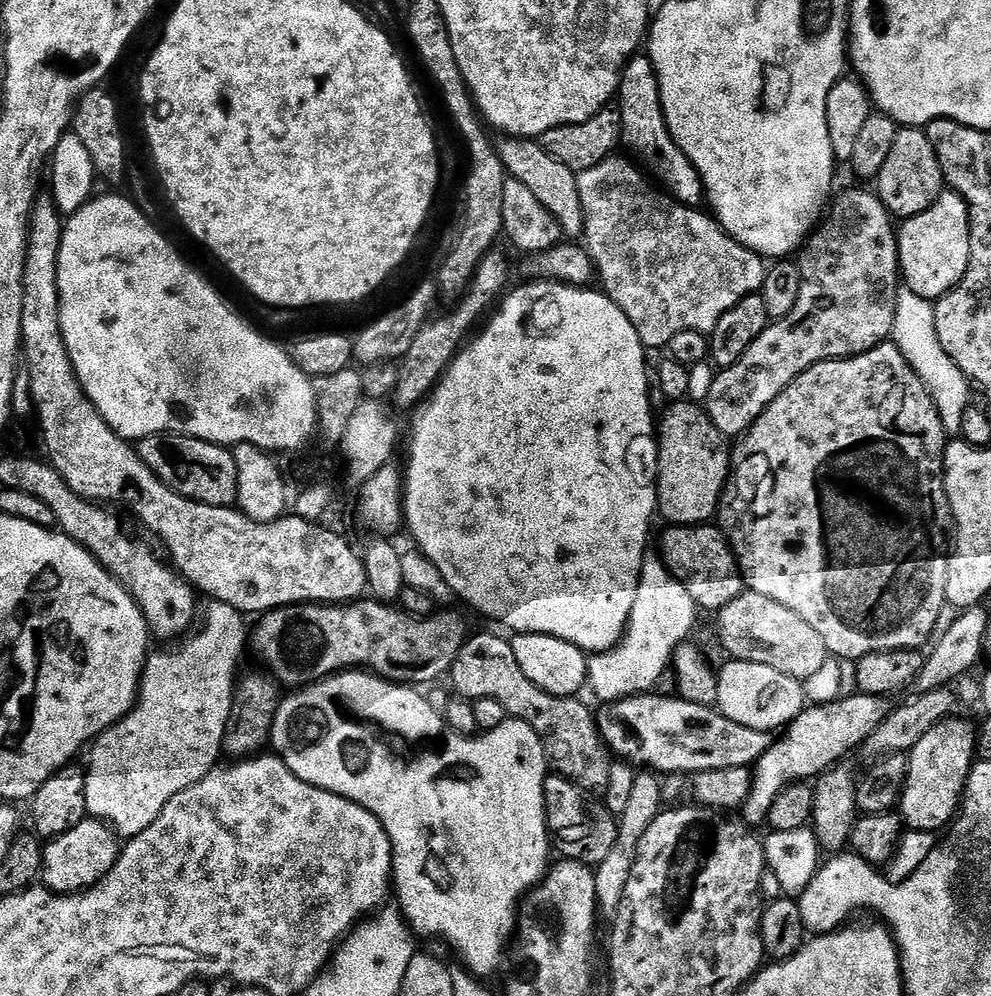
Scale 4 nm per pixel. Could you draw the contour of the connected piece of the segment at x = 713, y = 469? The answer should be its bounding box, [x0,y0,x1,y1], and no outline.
[656,400,732,526]

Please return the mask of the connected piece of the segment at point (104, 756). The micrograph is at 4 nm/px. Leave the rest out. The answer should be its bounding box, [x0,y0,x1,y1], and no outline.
[86,603,250,838]

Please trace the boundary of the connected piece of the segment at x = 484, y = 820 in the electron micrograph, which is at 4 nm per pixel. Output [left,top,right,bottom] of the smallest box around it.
[270,670,550,978]

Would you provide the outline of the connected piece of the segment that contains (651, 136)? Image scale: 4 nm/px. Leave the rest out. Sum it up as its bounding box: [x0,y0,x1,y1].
[619,55,706,206]

